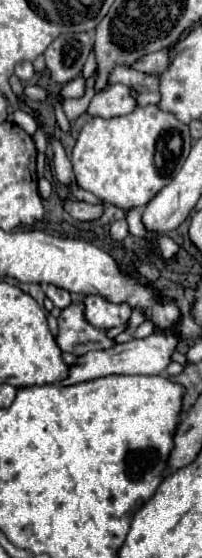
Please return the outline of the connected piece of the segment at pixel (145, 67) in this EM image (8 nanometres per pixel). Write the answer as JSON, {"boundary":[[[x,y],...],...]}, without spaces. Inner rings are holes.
{"boundary":[[[155,51],[151,55],[145,55],[143,59],[139,59],[139,63],[131,65],[131,69],[145,71],[145,73],[151,73],[151,75],[163,73],[167,67],[169,67],[169,57],[167,57],[165,51]]]}

